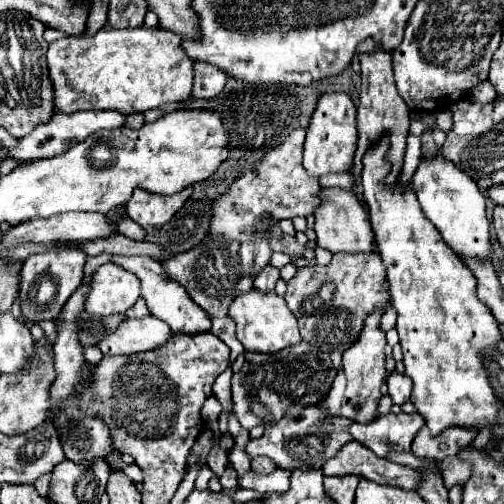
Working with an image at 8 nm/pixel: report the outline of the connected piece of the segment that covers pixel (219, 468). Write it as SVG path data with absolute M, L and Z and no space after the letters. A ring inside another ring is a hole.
M215 444L215 446L211 448L211 452L209 452L209 456L207 456L205 466L209 466L211 472L219 478L219 476L223 474L225 466L227 466L227 452L225 452L219 444Z

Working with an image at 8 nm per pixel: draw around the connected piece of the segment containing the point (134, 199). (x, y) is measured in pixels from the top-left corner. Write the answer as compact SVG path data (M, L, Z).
M185 188L175 196L159 196L147 190L135 190L127 202L127 214L141 226L161 226L169 222L191 196L193 188Z

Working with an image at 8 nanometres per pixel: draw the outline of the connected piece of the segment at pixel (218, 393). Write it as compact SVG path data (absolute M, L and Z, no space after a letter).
M295 128L295 132L291 132L289 138L281 146L269 150L261 160L255 162L251 170L245 170L239 178L235 178L229 184L229 190L215 198L213 212L211 212L211 226L203 242L165 262L167 276L179 282L187 290L191 300L199 304L211 316L211 322L213 322L211 332L229 346L229 367L216 378L213 394L219 400L223 410L230 414L228 427L233 436L238 435L242 427L233 412L232 365L235 358L241 352L245 352L245 348L239 344L235 336L235 320L229 316L229 306L237 296L253 288L255 276L269 264L269 258L273 254L273 250L259 250L259 244L257 244L259 220L271 218L275 222L281 222L287 218L291 220L295 216L311 216L313 208L319 206L319 196L317 196L319 182L317 178L311 178L305 172L303 162L301 162L303 142L305 142L305 128Z

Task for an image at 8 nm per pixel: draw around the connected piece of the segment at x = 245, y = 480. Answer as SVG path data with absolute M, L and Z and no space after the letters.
M279 468L267 476L259 476L259 472L249 470L243 478L239 478L239 484L261 494L285 494L289 490L289 476L289 472L283 472Z

